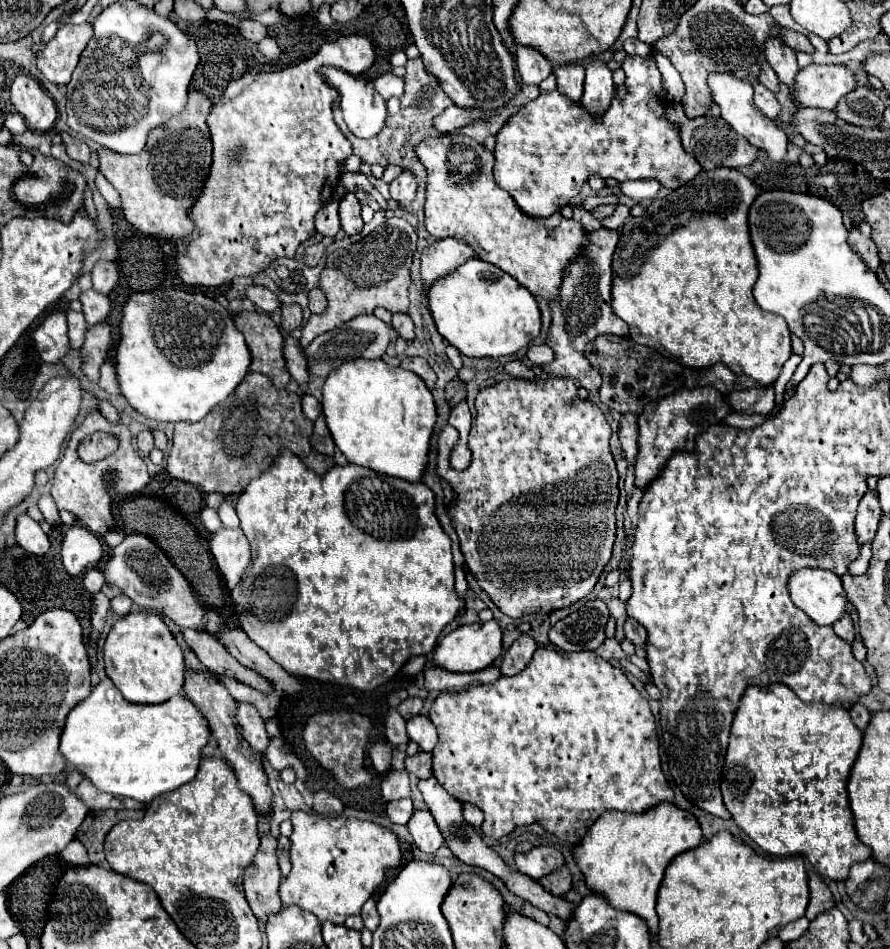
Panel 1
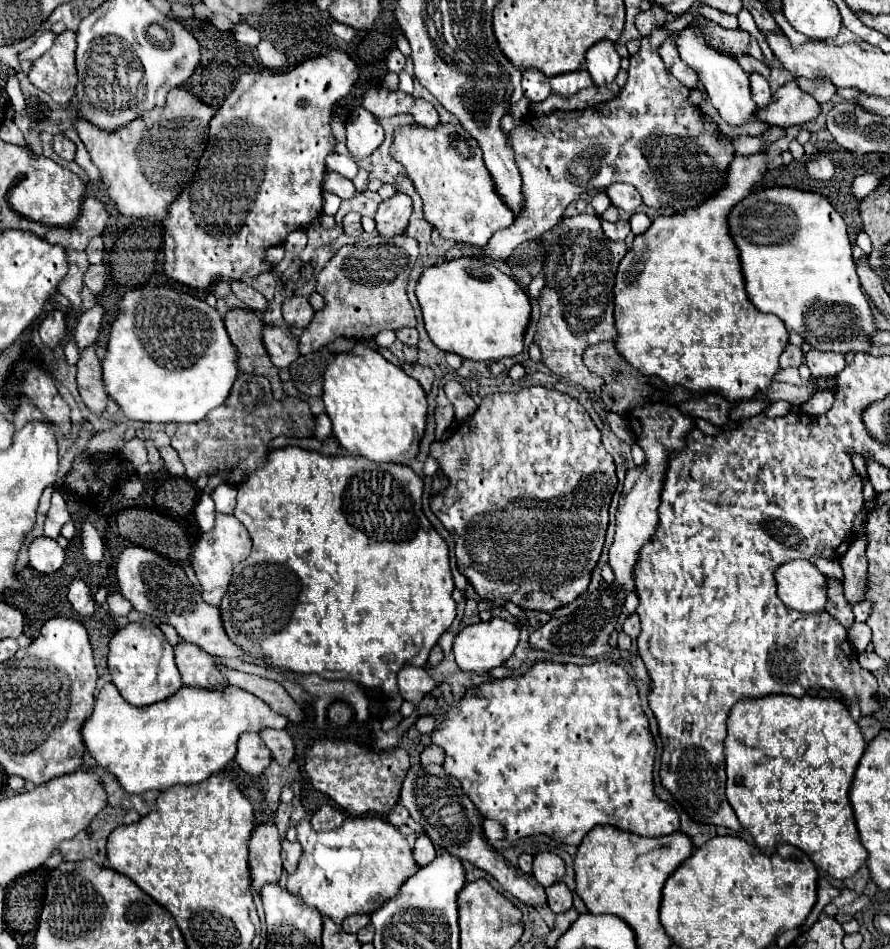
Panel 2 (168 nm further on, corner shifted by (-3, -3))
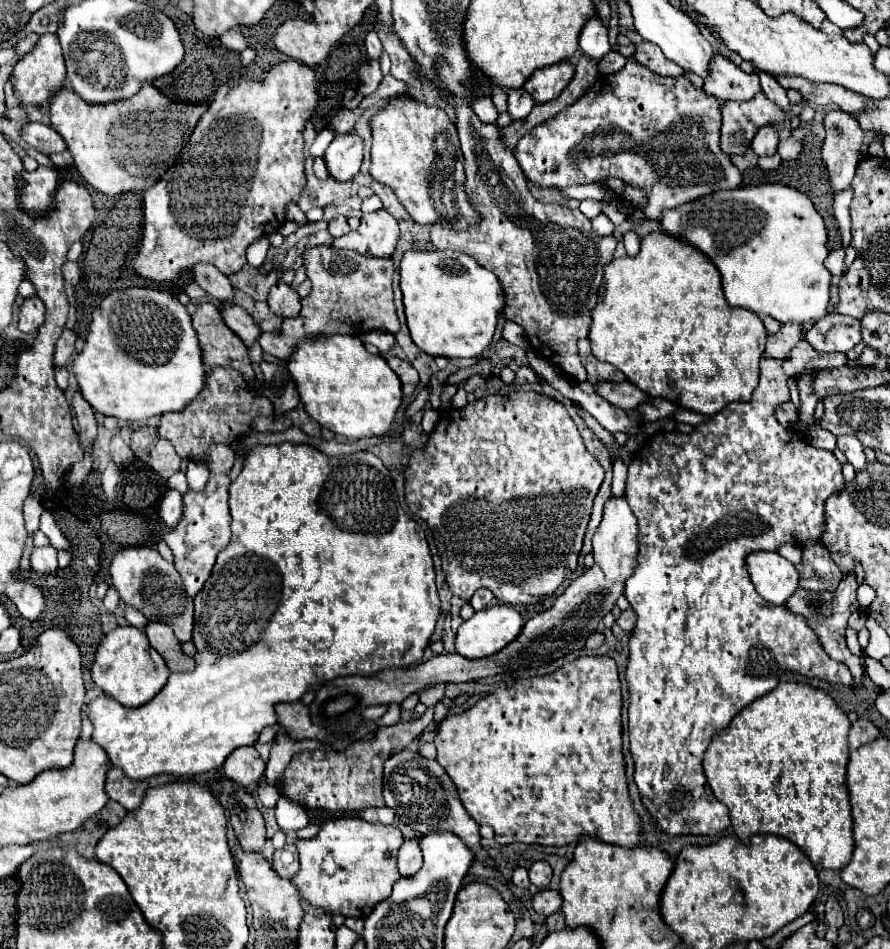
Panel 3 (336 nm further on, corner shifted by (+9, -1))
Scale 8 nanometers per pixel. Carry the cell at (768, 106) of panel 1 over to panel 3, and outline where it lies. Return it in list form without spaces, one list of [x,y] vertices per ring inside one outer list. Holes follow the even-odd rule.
[[[720,54],[710,60],[708,76],[702,88],[706,90],[706,94],[720,100],[748,100],[762,90],[756,74],[742,72],[736,64]]]

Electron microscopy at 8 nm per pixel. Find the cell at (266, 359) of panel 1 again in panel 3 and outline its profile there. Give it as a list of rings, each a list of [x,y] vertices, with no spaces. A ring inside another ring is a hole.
[[[200,304],[192,314],[192,326],[202,348],[202,362],[206,368],[234,368],[252,386],[254,370],[248,358],[246,344],[222,322],[222,314],[214,304]]]

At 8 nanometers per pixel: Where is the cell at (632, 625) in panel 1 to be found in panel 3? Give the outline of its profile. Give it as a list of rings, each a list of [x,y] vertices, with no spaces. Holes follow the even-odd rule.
[[[632,608],[624,610],[616,622],[618,622],[618,626],[620,626],[622,630],[632,632],[632,630],[634,630],[634,626],[636,626],[636,614],[634,614],[634,610],[632,610]]]

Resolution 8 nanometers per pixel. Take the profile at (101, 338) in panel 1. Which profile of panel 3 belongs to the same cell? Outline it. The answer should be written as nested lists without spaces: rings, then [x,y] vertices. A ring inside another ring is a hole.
[[[74,394],[74,414],[76,414],[76,420],[78,420],[78,426],[80,426],[80,432],[78,432],[78,440],[80,440],[80,446],[84,450],[92,450],[94,446],[94,440],[96,440],[96,418],[94,418],[94,410],[90,410],[90,404],[84,402],[82,394]]]

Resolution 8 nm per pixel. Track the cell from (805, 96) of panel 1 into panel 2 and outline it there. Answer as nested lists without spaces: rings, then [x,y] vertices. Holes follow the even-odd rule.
[[[796,80],[784,84],[770,100],[770,108],[760,110],[758,108],[758,118],[768,124],[776,126],[794,126],[794,124],[804,124],[810,120],[816,120],[820,114],[822,106],[820,102],[804,92]]]

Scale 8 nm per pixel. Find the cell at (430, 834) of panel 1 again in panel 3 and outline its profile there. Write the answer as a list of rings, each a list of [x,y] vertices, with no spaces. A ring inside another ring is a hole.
[[[406,840],[400,848],[400,854],[398,854],[398,872],[400,876],[408,878],[412,874],[416,874],[422,866],[422,852],[420,852],[420,846],[416,840]]]

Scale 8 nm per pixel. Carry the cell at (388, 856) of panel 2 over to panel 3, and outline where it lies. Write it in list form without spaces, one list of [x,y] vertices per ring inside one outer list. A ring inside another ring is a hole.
[[[356,816],[330,820],[322,826],[318,838],[300,840],[300,870],[294,884],[300,896],[312,906],[324,908],[330,914],[344,914],[354,918],[368,918],[374,906],[386,900],[392,886],[400,880],[396,870],[396,856],[404,838],[396,826],[366,822]]]

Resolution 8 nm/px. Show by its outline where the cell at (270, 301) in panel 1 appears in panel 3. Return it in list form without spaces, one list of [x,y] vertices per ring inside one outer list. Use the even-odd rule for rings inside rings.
[[[194,264],[192,266],[192,274],[194,274],[194,282],[204,290],[208,292],[210,296],[218,298],[220,302],[226,302],[226,300],[232,300],[232,284],[230,280],[216,270],[216,266],[212,264]]]

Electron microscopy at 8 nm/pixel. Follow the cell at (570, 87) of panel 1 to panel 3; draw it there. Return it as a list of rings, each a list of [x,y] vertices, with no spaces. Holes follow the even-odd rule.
[[[566,60],[536,70],[532,78],[524,84],[524,90],[534,98],[534,102],[544,104],[558,98],[558,94],[568,86],[572,78],[574,78],[574,64]]]

